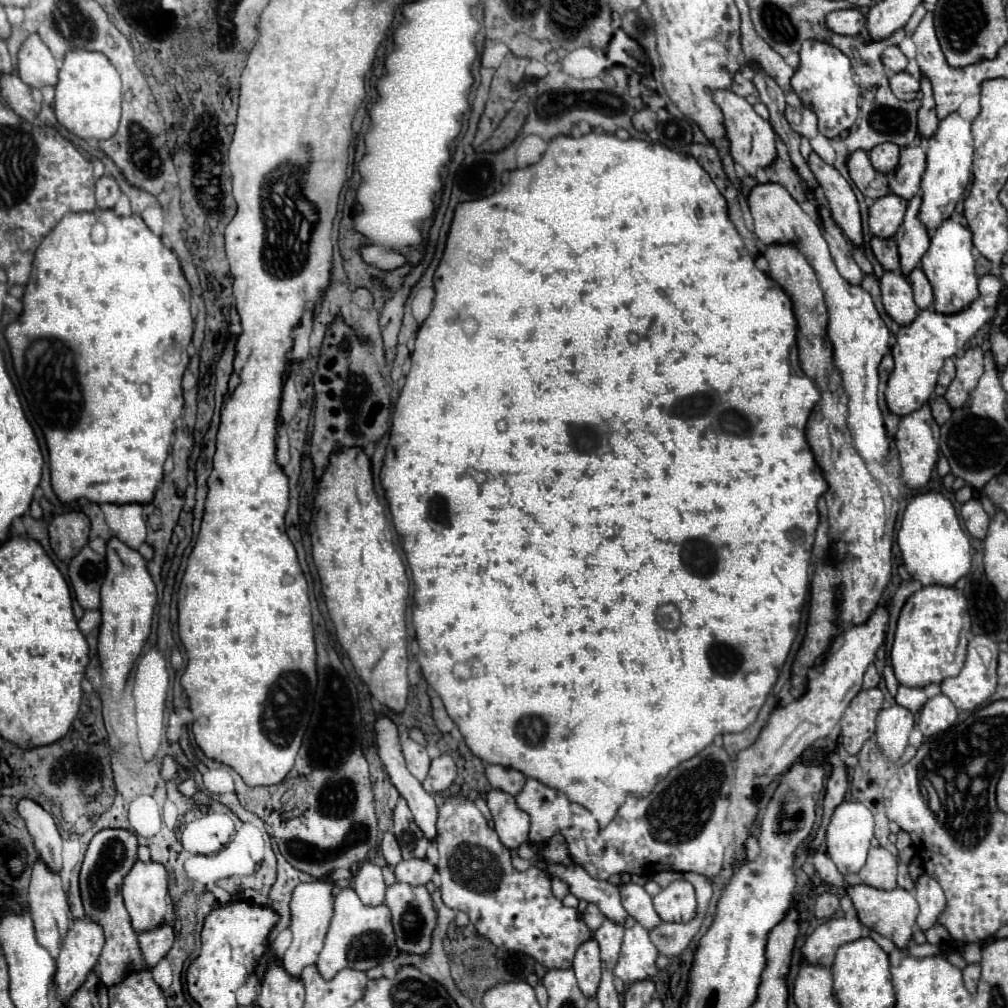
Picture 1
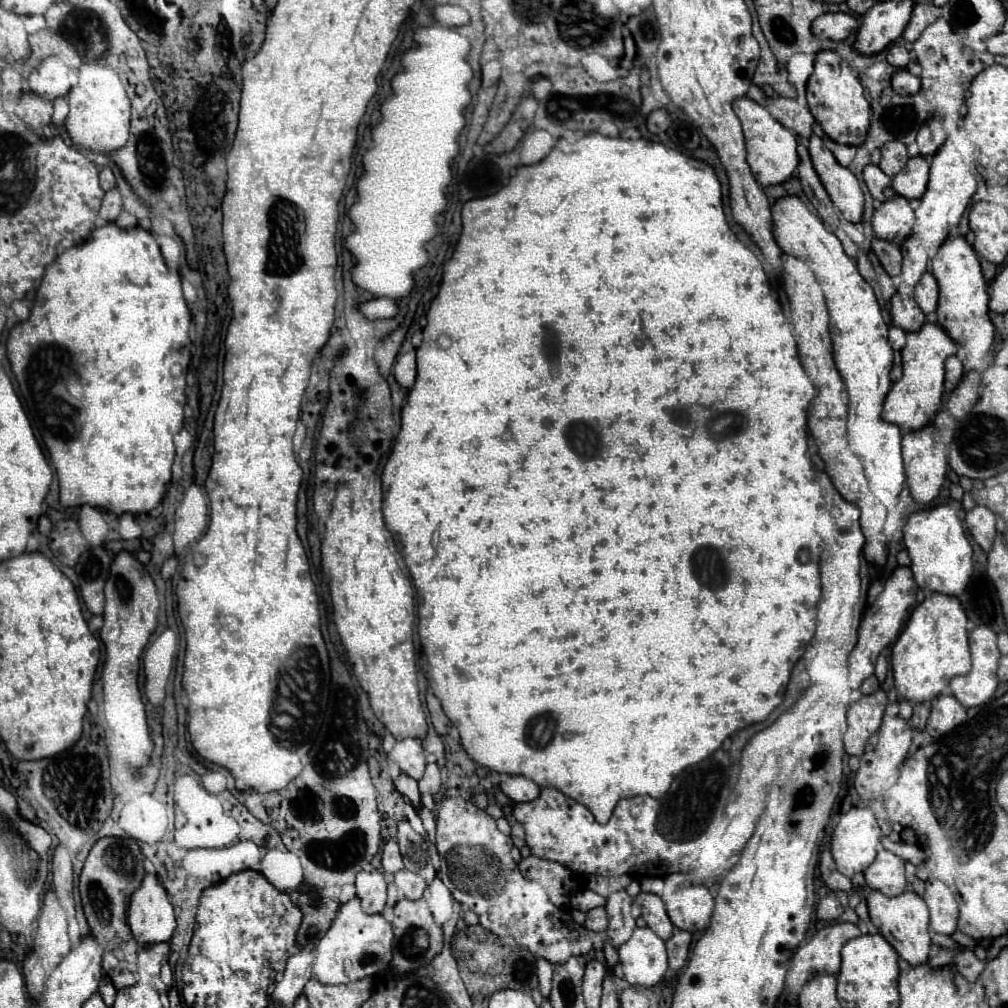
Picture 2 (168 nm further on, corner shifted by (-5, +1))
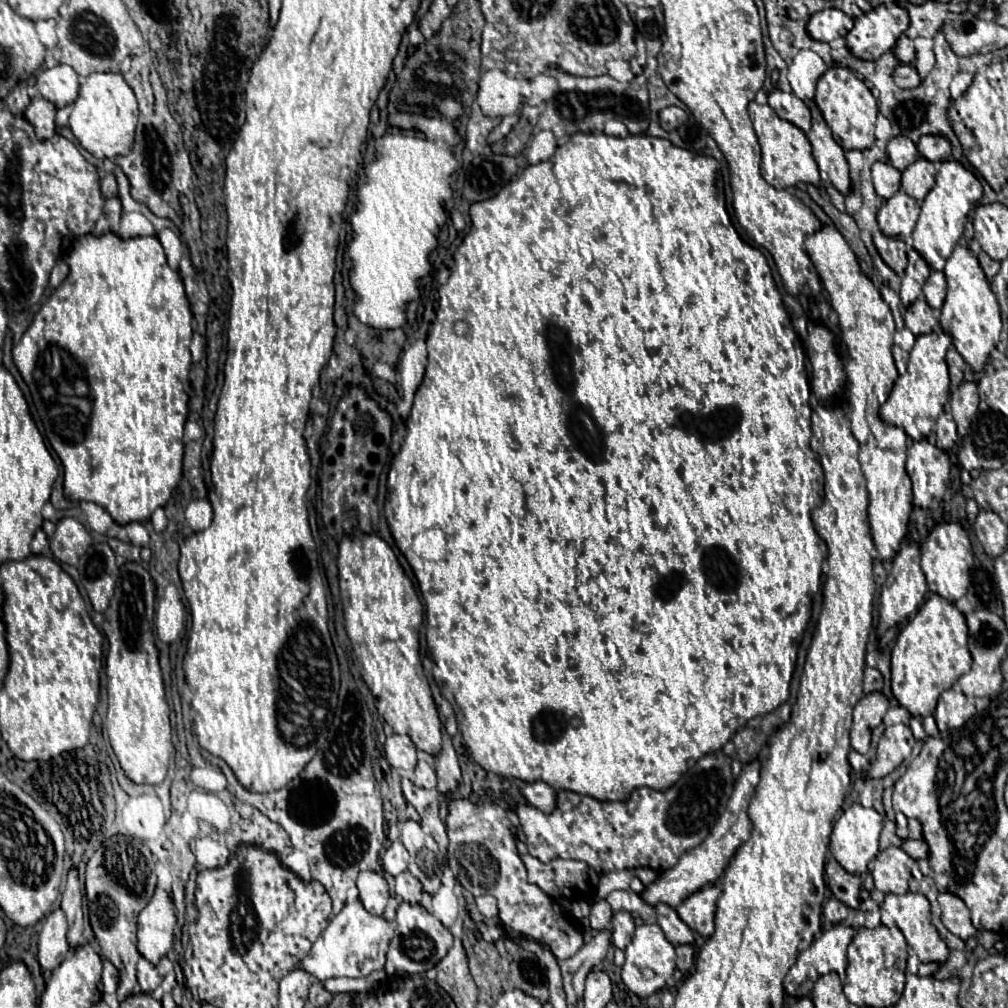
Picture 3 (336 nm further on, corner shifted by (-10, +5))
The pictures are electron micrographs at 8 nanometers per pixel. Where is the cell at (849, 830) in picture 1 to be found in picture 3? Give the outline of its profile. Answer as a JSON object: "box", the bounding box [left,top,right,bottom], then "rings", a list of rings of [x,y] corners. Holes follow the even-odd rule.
{"box":[831,803,883,875],"rings":[[[853,803],[849,809],[841,813],[841,817],[835,821],[833,833],[831,833],[831,853],[839,861],[843,869],[851,875],[865,875],[869,861],[873,861],[879,853],[879,833],[883,829],[883,819],[875,809],[865,809],[859,803]]]}

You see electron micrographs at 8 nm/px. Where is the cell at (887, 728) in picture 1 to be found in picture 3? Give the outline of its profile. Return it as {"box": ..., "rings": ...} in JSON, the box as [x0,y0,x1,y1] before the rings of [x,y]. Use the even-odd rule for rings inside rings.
{"box":[863,723,915,777],"rings":[[[903,723],[885,727],[885,733],[877,747],[877,759],[871,763],[869,771],[863,771],[863,777],[883,777],[901,765],[915,745],[911,729]]]}

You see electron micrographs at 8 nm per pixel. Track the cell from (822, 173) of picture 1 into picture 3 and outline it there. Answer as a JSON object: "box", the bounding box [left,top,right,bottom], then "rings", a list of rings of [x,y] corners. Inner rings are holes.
{"box":[807,103,851,193],"rings":[[[811,103],[809,107],[812,115],[812,127],[807,139],[813,147],[813,155],[819,165],[819,173],[821,173],[821,177],[827,177],[827,185],[835,187],[839,193],[847,193],[847,185],[851,185],[851,181],[847,181],[847,159],[843,155],[845,151],[831,137],[831,131],[825,125],[817,105]]]}

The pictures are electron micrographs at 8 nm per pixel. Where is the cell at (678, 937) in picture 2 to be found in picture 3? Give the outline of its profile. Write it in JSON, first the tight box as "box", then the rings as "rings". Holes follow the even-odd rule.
{"box":[677,943,695,971],"rings":[[[685,943],[685,945],[677,945],[677,967],[681,971],[691,971],[693,969],[693,955],[695,955],[695,947]]]}

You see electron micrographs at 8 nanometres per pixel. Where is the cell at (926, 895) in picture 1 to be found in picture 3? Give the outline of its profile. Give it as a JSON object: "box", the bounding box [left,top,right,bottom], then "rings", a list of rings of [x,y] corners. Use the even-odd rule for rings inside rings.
{"box":[937,893,977,941],"rings":[[[939,893],[937,901],[941,905],[941,923],[953,935],[967,941],[969,937],[973,937],[977,933],[977,929],[971,925],[967,905],[963,905],[963,901],[959,901],[959,897],[955,897],[955,893]]]}

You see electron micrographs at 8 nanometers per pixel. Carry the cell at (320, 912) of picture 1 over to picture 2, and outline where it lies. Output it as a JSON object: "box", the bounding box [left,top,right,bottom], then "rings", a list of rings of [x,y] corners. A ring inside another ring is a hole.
{"box":[272,951,314,1007],"rings":[[[300,951],[300,953],[292,955],[286,961],[286,969],[282,973],[282,981],[278,981],[274,985],[274,991],[272,991],[274,1003],[290,1007],[294,1003],[294,999],[298,995],[302,995],[302,989],[304,989],[306,981],[312,977],[312,973],[310,973],[312,959],[314,959],[312,951],[306,951],[306,953]]]}

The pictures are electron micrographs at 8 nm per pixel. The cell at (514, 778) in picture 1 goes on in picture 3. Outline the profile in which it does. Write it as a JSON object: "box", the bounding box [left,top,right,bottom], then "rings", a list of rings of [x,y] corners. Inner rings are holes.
{"box":[521,781,555,813],"rings":[[[533,781],[533,783],[525,783],[525,787],[521,787],[521,795],[537,809],[551,813],[555,809],[555,789],[549,787],[543,781]]]}

